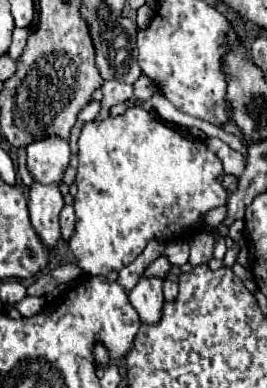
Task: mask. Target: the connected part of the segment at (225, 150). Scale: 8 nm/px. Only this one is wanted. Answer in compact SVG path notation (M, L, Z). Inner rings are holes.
M208 139L206 141L208 149L214 151L220 159L222 159L222 165L224 165L224 171L228 175L234 175L234 177L240 177L244 173L245 169L245 159L234 149L230 149L224 141L220 139Z

